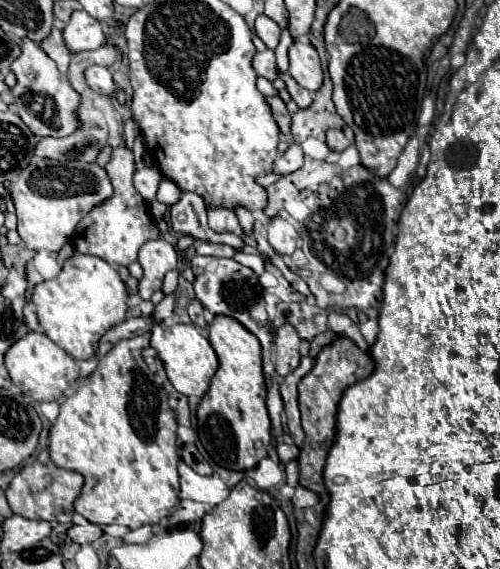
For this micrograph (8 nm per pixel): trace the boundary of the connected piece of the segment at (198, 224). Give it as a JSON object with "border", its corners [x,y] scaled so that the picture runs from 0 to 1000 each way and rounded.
{"border":[[[362,336],[362,350],[342,364],[342,395],[346,406],[362,413],[382,413],[402,424],[426,427],[454,427],[470,441],[486,434],[486,424],[474,413],[434,413],[414,399],[414,360],[406,346],[382,336]]]}

